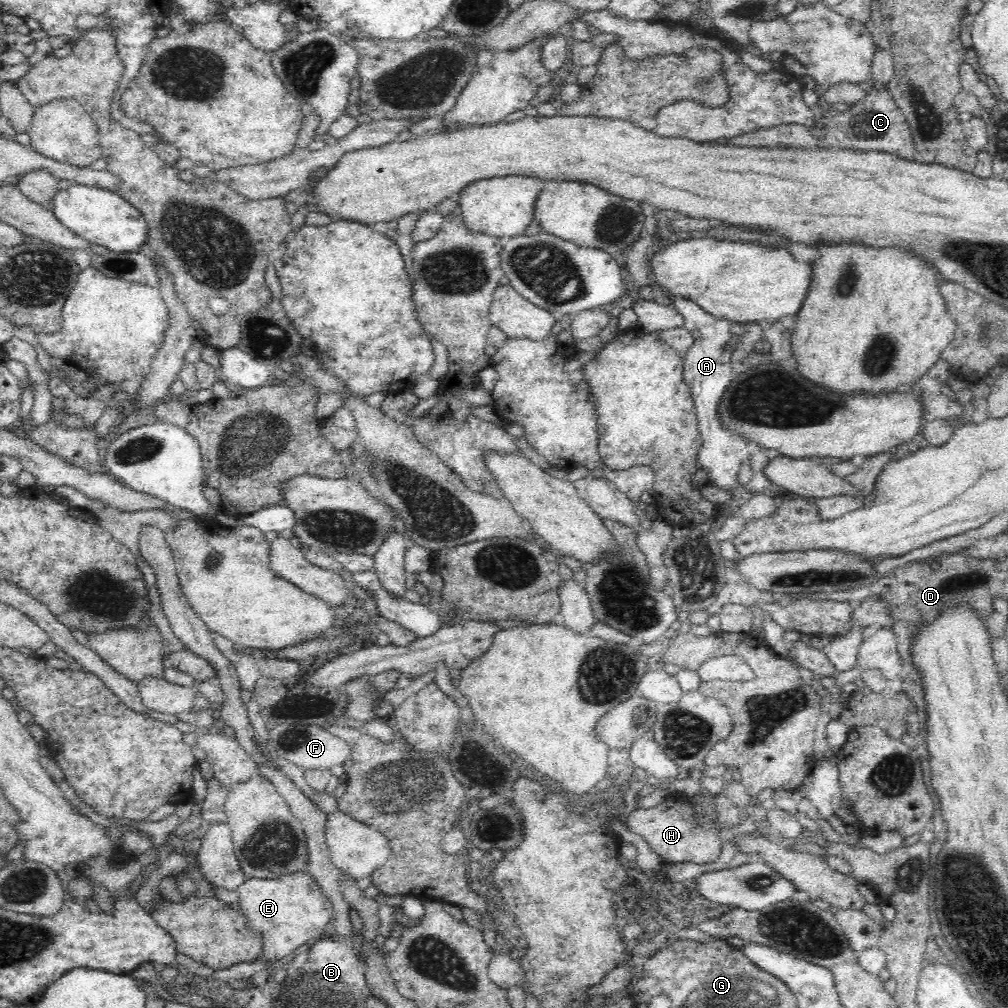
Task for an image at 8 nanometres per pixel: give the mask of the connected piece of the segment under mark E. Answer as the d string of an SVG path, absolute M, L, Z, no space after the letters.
M309 872L292 873L281 878L250 878L239 887L239 910L252 927L259 929L264 942L262 958L270 962L280 961L308 940L320 938L334 915L333 904Z

